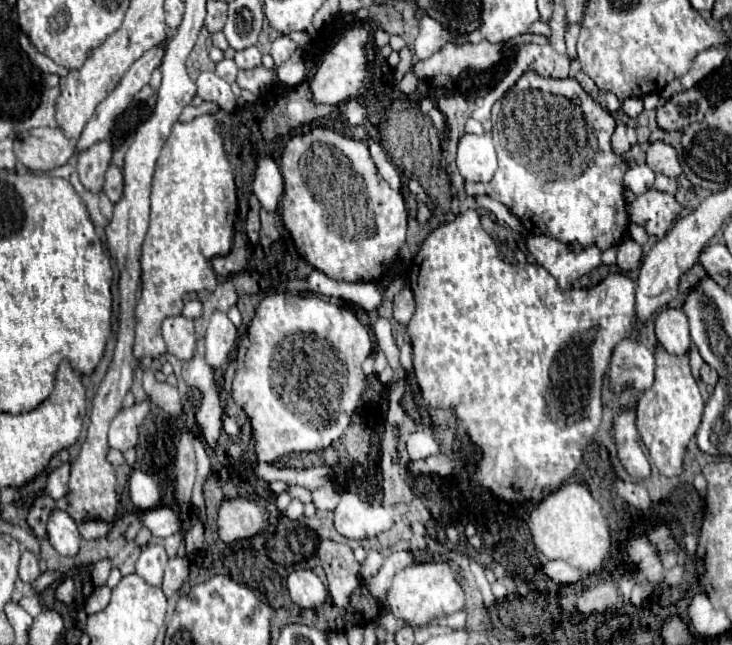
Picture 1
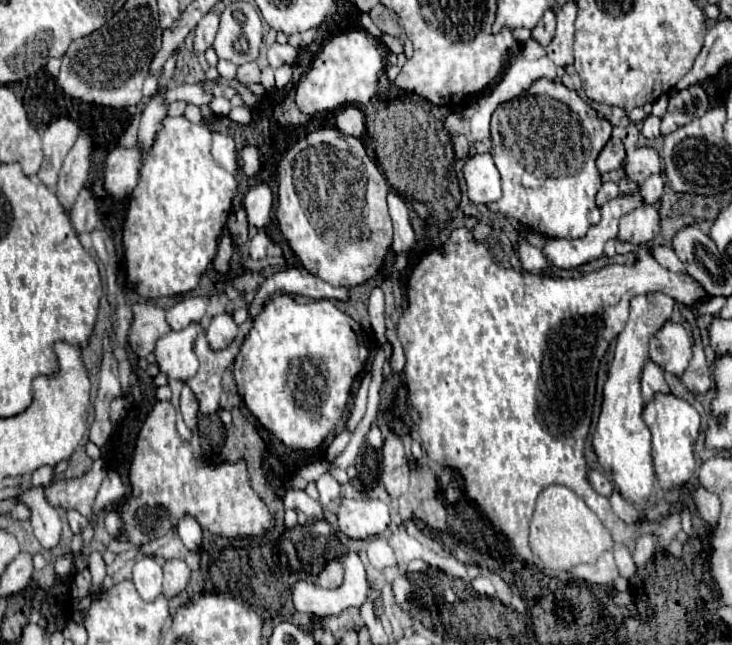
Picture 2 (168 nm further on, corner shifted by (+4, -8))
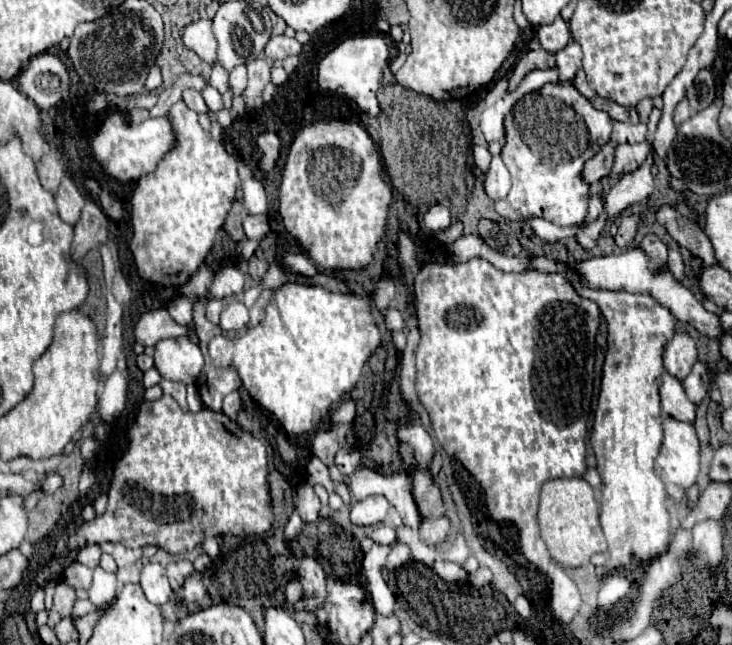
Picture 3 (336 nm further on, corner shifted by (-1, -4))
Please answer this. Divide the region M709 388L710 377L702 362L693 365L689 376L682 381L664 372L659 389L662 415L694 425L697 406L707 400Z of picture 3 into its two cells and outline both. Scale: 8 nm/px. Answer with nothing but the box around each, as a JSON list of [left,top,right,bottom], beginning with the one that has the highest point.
[[681,362,710,406],[659,372,697,424]]

